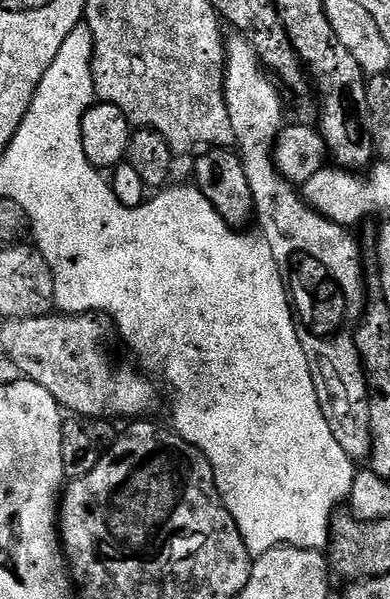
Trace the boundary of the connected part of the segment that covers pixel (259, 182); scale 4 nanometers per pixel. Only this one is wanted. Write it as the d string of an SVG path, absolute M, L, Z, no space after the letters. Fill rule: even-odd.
M241 33L232 35L226 39L226 104L234 130L236 150L242 156L244 177L248 177L248 185L254 194L256 223L262 226L261 238L265 239L268 249L272 249L272 257L276 257L280 273L286 280L298 324L300 345L308 357L314 382L318 385L318 400L326 412L328 429L332 429L332 437L340 441L340 449L344 449L348 458L366 461L369 460L372 449L370 387L366 383L366 370L362 367L354 335L362 319L368 292L366 283L362 280L362 259L358 256L358 243L350 236L353 234L347 228L336 225L319 211L313 211L302 198L301 190L278 171L274 163L274 145L284 126L279 84L271 78L267 68L262 66L262 59L250 44L249 38Z

